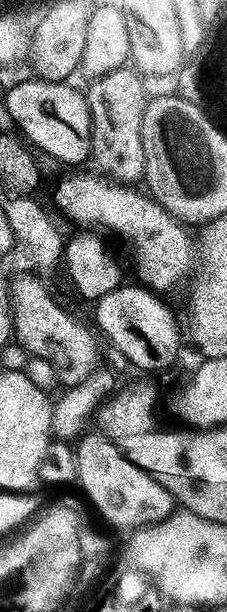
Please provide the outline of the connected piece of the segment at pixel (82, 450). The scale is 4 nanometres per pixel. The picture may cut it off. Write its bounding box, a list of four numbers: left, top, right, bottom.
[75,431,173,531]

